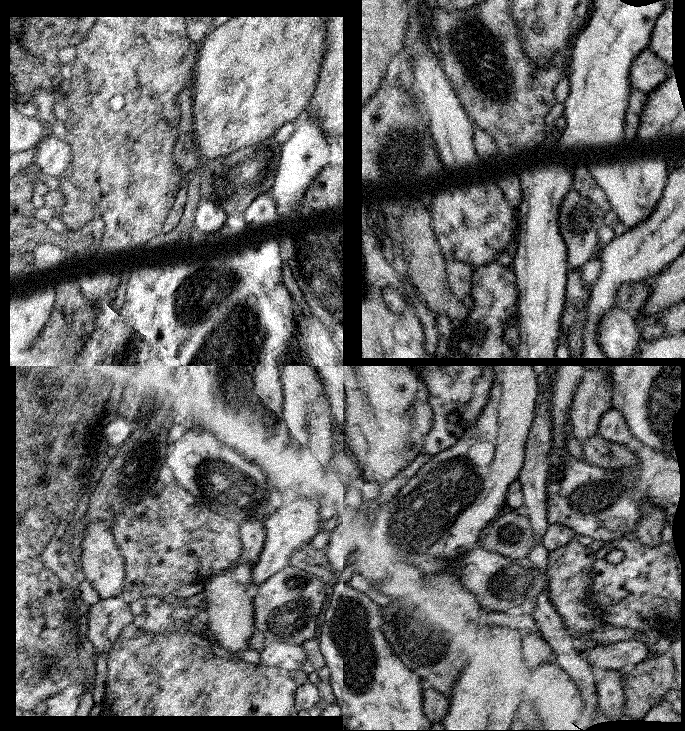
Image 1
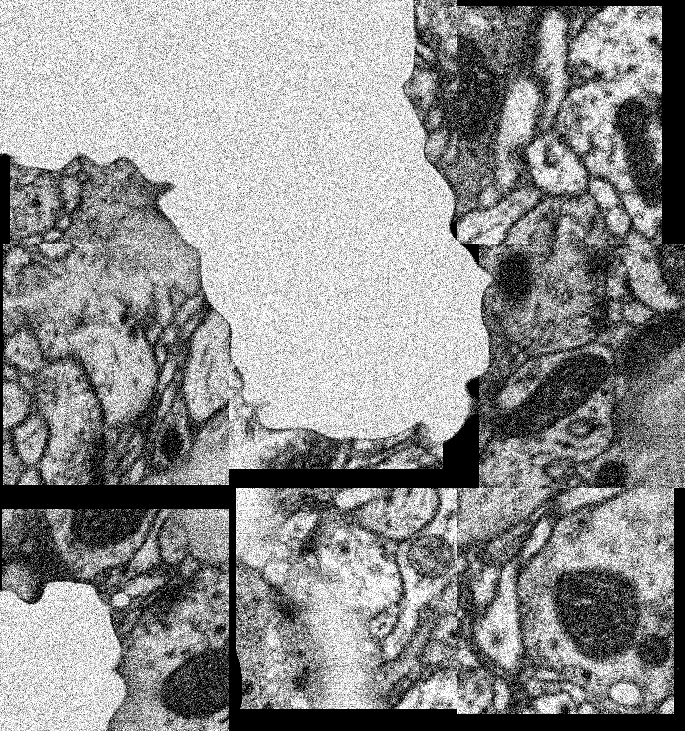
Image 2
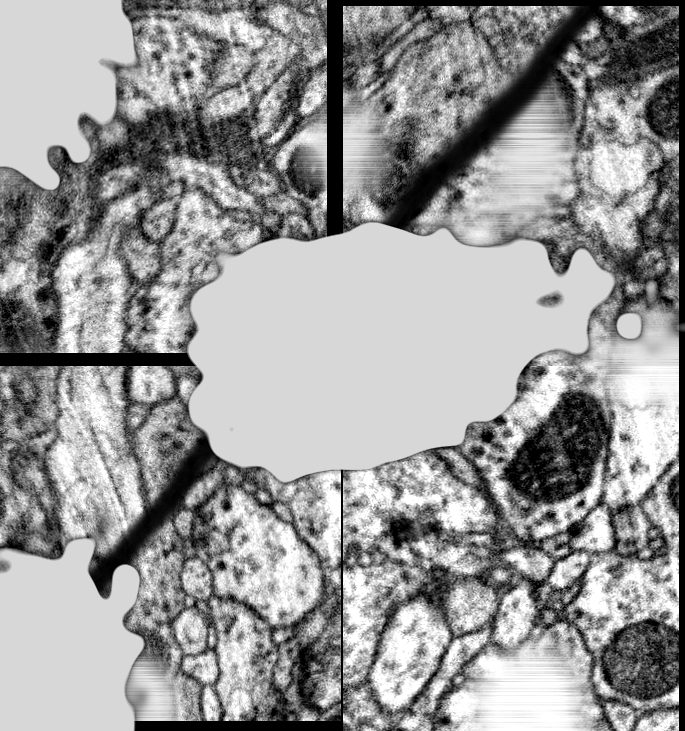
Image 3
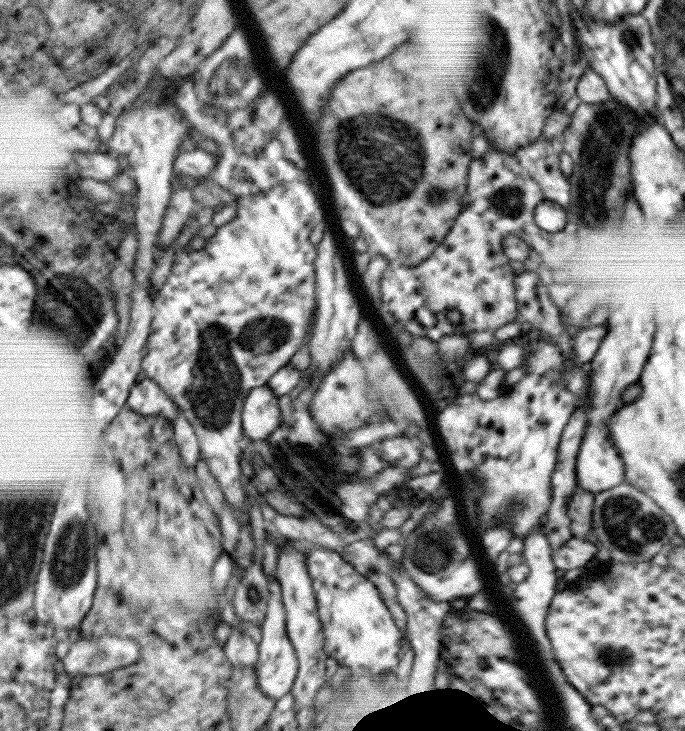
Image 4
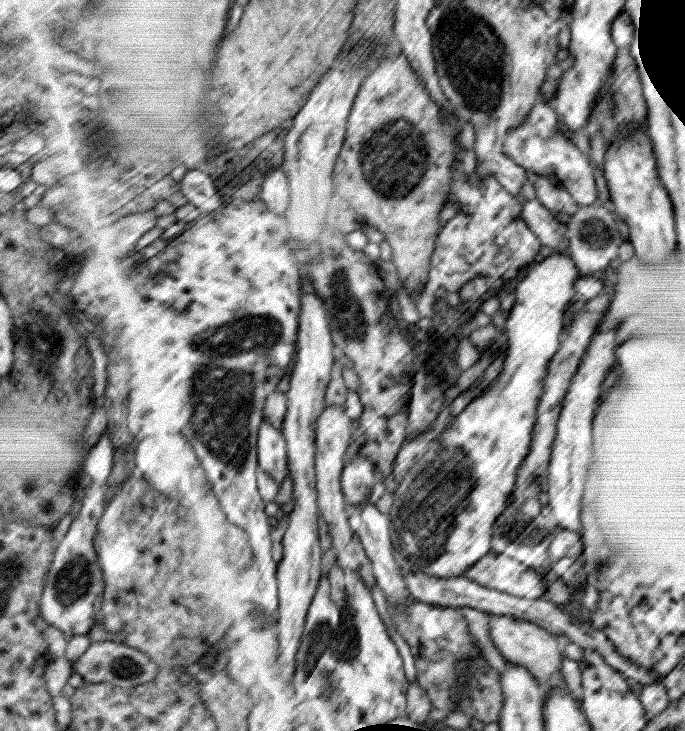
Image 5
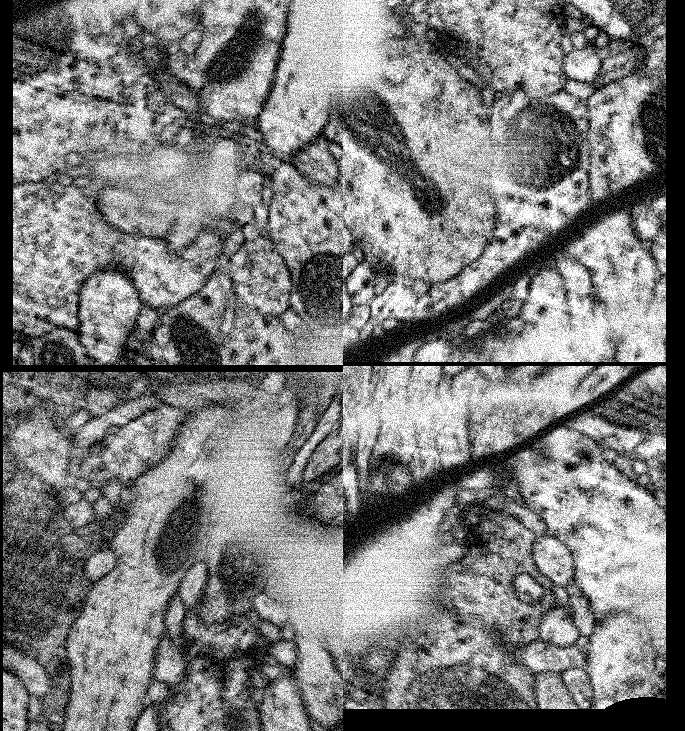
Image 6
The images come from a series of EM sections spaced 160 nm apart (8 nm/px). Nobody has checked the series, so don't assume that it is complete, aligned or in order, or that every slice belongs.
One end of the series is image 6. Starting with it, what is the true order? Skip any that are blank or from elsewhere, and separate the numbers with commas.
6, 3, 2, 4, 5, 1

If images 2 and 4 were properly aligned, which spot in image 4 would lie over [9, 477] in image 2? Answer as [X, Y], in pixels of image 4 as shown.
[252, 724]

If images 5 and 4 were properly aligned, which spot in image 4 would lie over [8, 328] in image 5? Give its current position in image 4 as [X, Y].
[42, 302]

